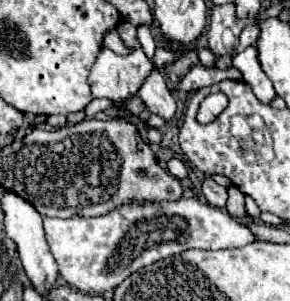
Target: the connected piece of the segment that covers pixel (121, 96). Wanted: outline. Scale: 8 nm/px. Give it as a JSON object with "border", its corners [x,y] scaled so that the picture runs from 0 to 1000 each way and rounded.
{"border":[[[428,86],[428,93],[407,93],[421,133],[434,153],[455,159],[455,179],[448,186],[400,186],[386,166],[372,159],[352,159],[324,219],[317,219],[317,239],[310,239],[303,256],[303,272],[310,272],[317,316],[341,316],[341,322],[386,332],[421,359],[428,342],[441,339],[441,326],[469,319],[476,312],[476,292],[490,286],[490,266],[503,266],[503,252],[517,252],[517,226],[524,206],[503,193],[503,179],[490,173],[476,133],[469,133],[469,100],[462,86]]]}

